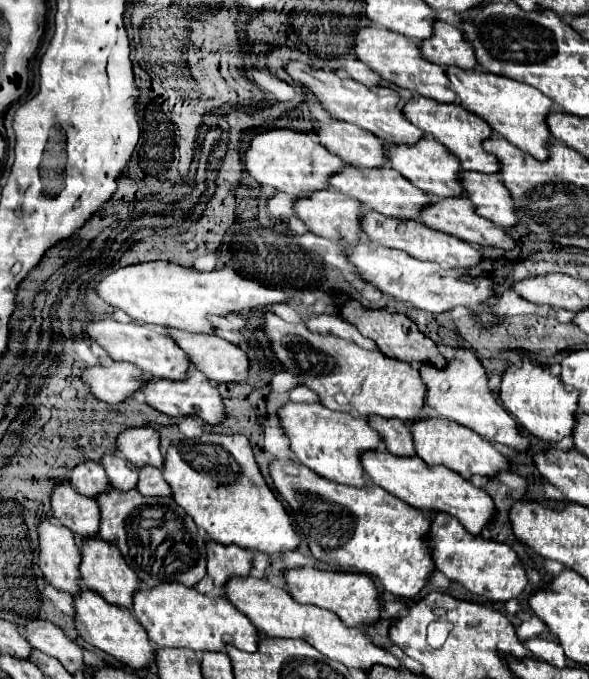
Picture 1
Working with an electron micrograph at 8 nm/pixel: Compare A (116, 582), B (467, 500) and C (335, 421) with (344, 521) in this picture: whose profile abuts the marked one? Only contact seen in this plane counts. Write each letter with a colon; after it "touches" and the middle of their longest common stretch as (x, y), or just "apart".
A: apart
B: touches (400, 499)
C: touches (327, 478)

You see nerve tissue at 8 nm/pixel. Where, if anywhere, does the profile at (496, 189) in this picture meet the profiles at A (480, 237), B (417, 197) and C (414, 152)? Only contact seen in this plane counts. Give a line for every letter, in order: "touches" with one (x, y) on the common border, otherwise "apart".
A: touches (483, 216)
B: apart
C: touches (461, 182)

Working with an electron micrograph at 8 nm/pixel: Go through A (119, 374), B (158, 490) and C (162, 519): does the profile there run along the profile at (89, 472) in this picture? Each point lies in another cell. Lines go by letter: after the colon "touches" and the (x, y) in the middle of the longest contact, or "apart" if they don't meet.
A: apart
B: apart
C: touches (103, 493)

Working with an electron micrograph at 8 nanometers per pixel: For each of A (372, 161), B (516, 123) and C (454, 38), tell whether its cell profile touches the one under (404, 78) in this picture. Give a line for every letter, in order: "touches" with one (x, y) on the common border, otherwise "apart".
A: apart
B: touches (451, 85)
C: touches (427, 58)

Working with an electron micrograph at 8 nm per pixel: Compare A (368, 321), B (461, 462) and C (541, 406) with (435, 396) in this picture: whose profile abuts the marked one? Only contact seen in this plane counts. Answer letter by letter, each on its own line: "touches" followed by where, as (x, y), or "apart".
A: touches (434, 366)
B: touches (462, 426)
C: touches (510, 413)

